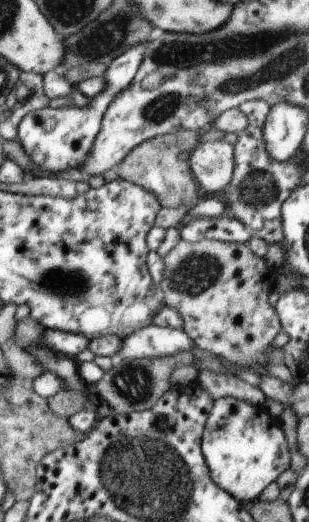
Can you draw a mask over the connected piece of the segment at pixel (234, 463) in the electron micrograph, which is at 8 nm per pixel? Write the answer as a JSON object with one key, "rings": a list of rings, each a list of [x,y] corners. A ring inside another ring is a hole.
{"rings":[[[232,397],[213,401],[201,438],[201,451],[214,484],[228,492],[234,500],[248,506],[259,498],[269,484],[275,483],[282,472],[290,468],[292,460],[280,419],[273,417],[265,405],[250,404]]]}

